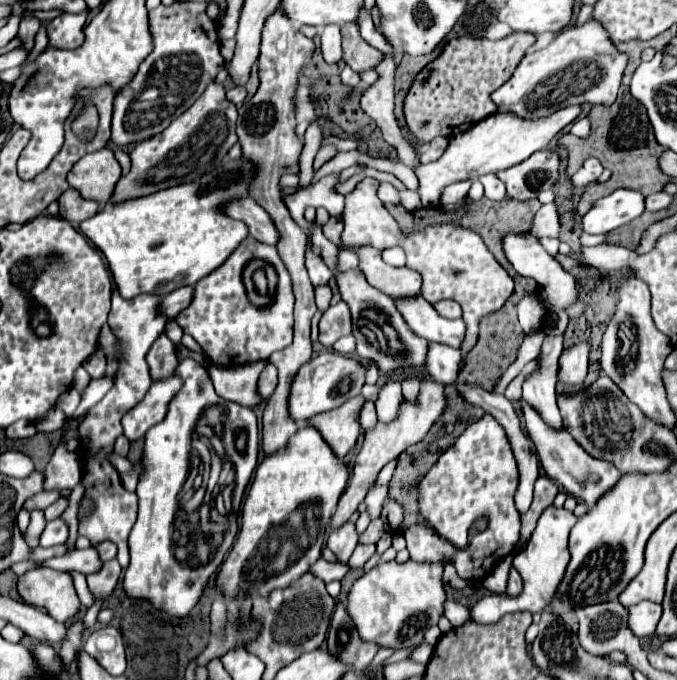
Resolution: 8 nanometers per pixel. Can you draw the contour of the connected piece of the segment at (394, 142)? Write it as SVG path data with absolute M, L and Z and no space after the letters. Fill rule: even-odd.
M385 55L385 59L381 61L381 65L377 67L377 73L381 75L381 79L363 93L361 107L377 123L377 127L383 133L383 139L397 151L397 159L403 165L407 165L409 169L415 169L415 165L419 165L417 149L415 149L413 143L409 143L403 137L401 127L397 125L397 119L393 115L393 73L395 73L395 63L389 55Z

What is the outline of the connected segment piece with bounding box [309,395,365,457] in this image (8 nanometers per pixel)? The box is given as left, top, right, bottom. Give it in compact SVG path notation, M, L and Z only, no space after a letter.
M359 395L337 409L319 413L313 419L309 419L309 423L321 431L321 435L331 445L337 457L345 457L345 453L359 439L359 431L361 431L359 413L361 413L363 403L365 403L365 397Z

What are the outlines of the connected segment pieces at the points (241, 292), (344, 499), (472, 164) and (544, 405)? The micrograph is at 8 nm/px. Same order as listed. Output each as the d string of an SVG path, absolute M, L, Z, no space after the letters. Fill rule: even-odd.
M249 237L235 249L235 253L231 253L231 257L219 269L215 269L195 285L193 303L177 315L177 323L203 347L203 353L211 359L211 363L225 367L245 365L253 361L267 361L271 353L291 345L293 305L295 297L291 289L291 277L277 249L271 245L261 245L253 237ZM251 259L265 259L275 267L279 275L275 301L269 307L255 307L247 299L243 285L243 269Z
M423 381L421 383L421 393L417 397L417 405L411 405L411 403L405 403L401 405L401 415L389 423L389 425L383 425L383 423L377 423L377 427L373 431L367 431L365 433L365 443L361 447L361 453L357 455L355 459L355 467L353 467L353 473L349 477L349 483L347 483L347 489L343 491L341 499L339 499L339 505L337 505L337 511L331 519L331 527L341 527L343 523L349 521L349 517L357 511L359 503L365 499L365 495L369 493L369 489L375 485L377 481L377 475L379 471L383 469L383 465L387 465L387 461L393 461L397 459L407 447L419 443L429 427L437 421L437 417L443 413L447 401L445 401L445 393L443 393L443 383L437 383L437 381Z
M569 105L569 107L557 109L555 113L551 113L547 117L539 117L539 119L523 119L515 113L499 113L499 115L491 115L487 119L475 123L465 133L451 137L449 147L437 161L419 165L415 169L415 173L419 177L419 195L421 195L423 207L439 205L439 195L445 185L451 185L451 183L463 181L463 179L475 179L475 177L487 175L487 173L503 171L511 165L521 163L531 153L545 149L553 139L557 139L557 135L561 133L563 127L567 127L581 115L581 111L583 111L583 107Z
M545 337L541 353L537 357L537 369L523 381L523 399L531 403L543 421L553 427L561 427L561 415L555 401L557 385L557 359L563 351L563 337Z

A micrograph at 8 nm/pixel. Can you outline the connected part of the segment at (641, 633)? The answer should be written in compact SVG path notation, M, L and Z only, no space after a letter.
M641 601L627 611L629 611L627 627L631 629L631 633L635 633L635 637L645 637L655 633L655 627L661 617L661 605L651 601Z

